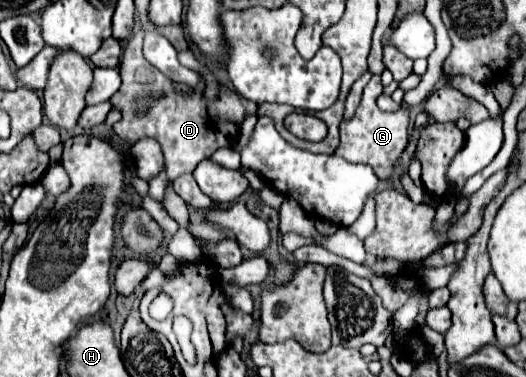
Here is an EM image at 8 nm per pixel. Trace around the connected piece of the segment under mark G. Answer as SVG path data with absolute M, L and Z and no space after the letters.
M373 76L369 84L363 90L361 104L355 112L355 116L349 122L341 124L341 142L339 148L335 150L337 156L343 156L349 162L361 162L369 164L375 172L377 178L385 180L391 176L395 164L399 162L405 146L407 146L407 124L409 124L409 110L401 108L395 114L385 114L377 108L375 100L381 94L381 78Z

